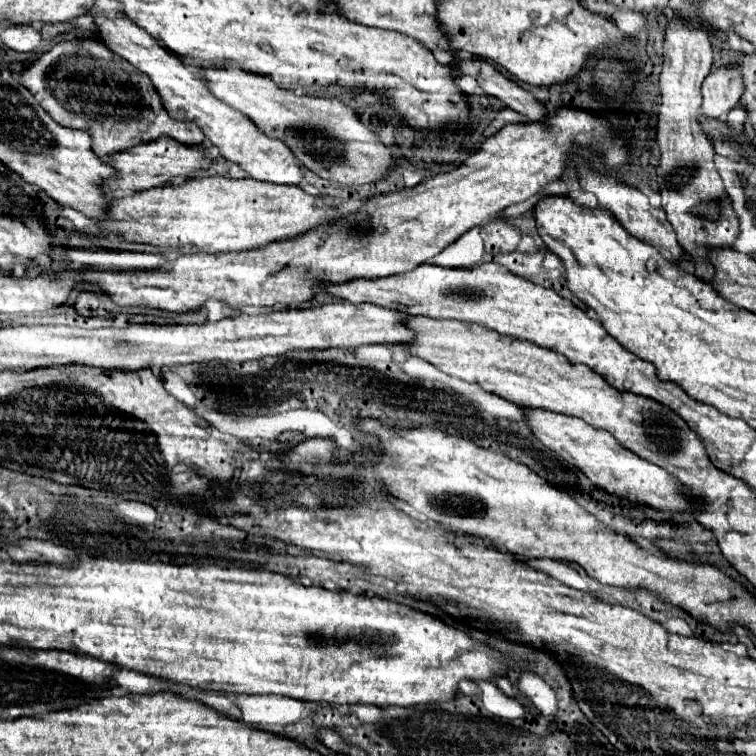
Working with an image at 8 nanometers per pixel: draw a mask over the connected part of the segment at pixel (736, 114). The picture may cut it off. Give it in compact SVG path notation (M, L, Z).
M738 104L736 108L732 108L730 114L728 114L728 118L726 118L726 122L728 122L736 132L740 132L740 130L744 128L744 120L746 120L746 110L740 108L740 104Z

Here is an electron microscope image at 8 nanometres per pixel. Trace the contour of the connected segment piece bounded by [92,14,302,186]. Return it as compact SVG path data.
M92 14L94 22L98 26L100 38L108 44L110 50L126 58L130 64L134 64L140 72L148 74L152 84L158 88L158 94L162 98L162 104L170 118L180 122L194 122L202 128L204 136L220 150L220 154L236 164L240 164L252 178L270 182L270 184L300 184L302 174L296 166L296 158L288 146L278 140L270 138L252 120L248 120L244 114L236 112L226 102L218 100L210 92L208 80L202 76L202 70L196 66L186 66L176 54L168 52L164 46L160 46L148 32L144 32L140 26L132 24L128 18L116 18L108 20L100 14Z

